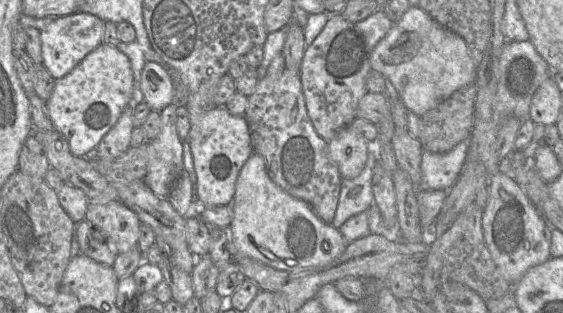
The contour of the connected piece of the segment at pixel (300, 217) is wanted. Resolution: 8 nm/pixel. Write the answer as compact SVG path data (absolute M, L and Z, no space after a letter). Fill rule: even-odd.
M256 152L239 173L232 207L234 218L229 234L237 251L277 270L327 266L347 245L337 228L322 222L306 202L285 192L270 178L264 158Z

